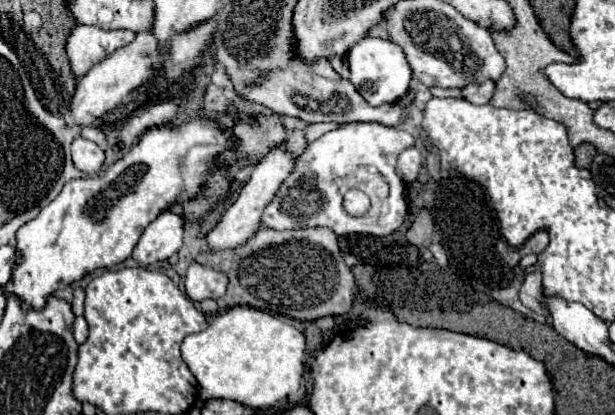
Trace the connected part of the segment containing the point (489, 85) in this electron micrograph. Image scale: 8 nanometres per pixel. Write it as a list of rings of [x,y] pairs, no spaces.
[[[485,81],[483,85],[481,83],[469,83],[465,85],[463,89],[463,97],[473,103],[473,105],[485,105],[493,99],[493,93],[495,93],[495,81]]]

